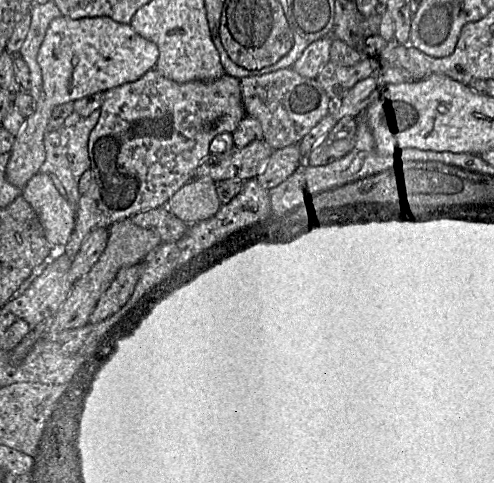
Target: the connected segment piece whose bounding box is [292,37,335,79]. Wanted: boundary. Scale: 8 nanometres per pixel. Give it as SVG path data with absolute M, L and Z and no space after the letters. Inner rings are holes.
M324 37L311 43L292 69L305 78L316 79L320 70L330 61L333 38L335 37Z

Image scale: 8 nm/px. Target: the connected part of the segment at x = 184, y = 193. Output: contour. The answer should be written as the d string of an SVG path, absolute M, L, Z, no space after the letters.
M209 177L194 178L178 189L166 206L186 224L208 219L221 207L216 182Z

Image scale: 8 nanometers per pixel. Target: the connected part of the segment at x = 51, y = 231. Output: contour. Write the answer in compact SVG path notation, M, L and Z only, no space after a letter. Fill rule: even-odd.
M38 172L31 177L22 189L21 195L37 214L46 240L55 248L65 246L74 228L75 211L68 200L58 192L49 174Z

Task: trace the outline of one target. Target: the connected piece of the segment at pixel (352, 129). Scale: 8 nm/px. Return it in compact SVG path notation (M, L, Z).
M346 116L338 120L325 139L313 147L303 163L326 165L347 155L355 147L357 125L356 117Z

